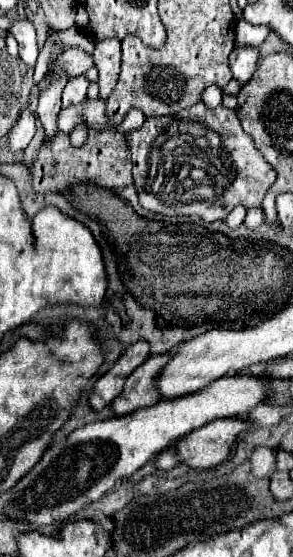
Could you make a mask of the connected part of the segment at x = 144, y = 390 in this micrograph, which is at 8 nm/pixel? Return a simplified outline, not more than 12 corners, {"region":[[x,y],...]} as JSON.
{"region":[[170,354],[152,356],[128,376],[110,404],[114,416],[158,402],[154,378]]}

